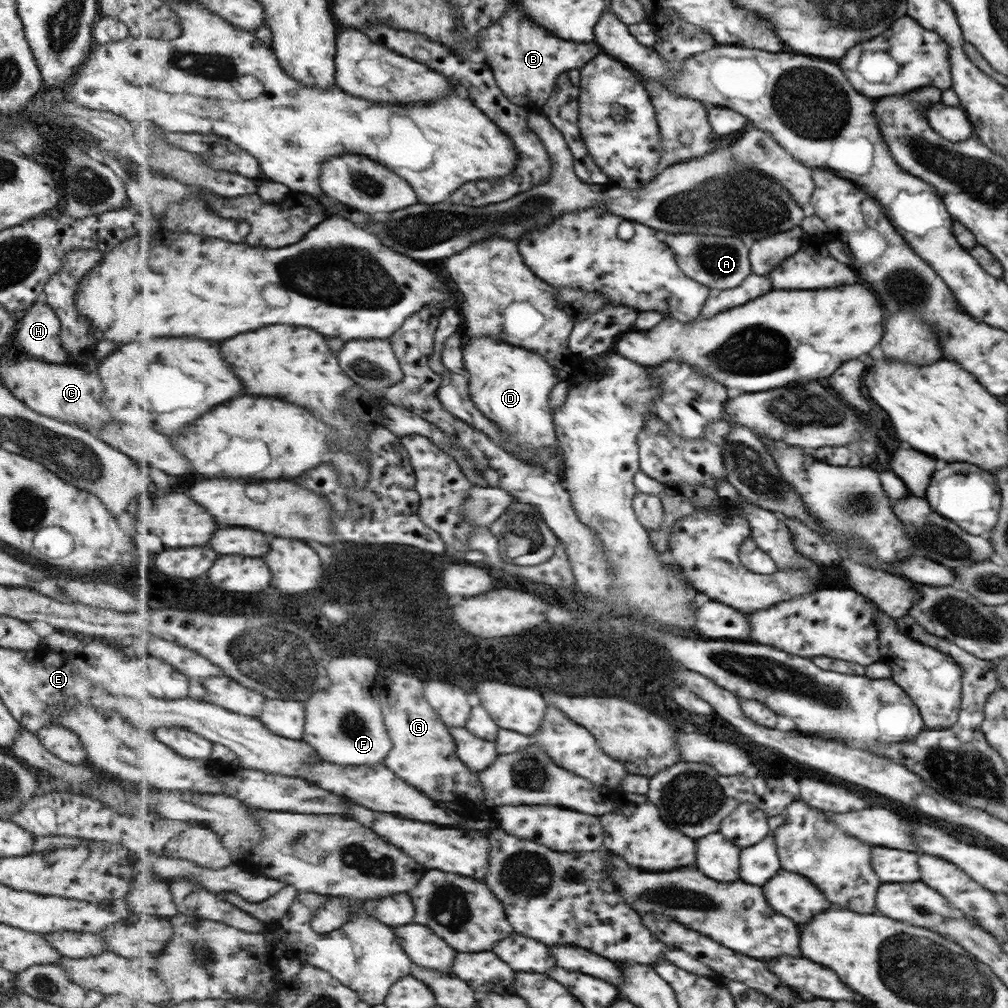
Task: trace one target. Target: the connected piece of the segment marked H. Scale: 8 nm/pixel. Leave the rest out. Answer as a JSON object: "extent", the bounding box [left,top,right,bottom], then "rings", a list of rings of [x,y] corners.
{"extent":[15,295,71,364],"rings":[[[43,295],[19,317],[15,332],[16,342],[35,359],[53,364],[71,364],[60,343],[60,322]]]}

